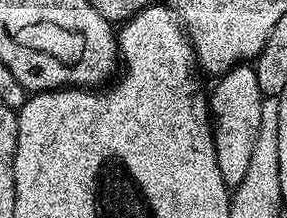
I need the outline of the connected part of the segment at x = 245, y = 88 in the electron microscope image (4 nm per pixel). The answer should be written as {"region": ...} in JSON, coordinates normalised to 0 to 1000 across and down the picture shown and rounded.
{"region":[[[833,294],[770,344],[760,376],[725,431],[732,477],[732,532],[746,587],[746,656],[753,661],[753,752],[767,752],[767,807],[780,807],[780,844],[794,858],[822,858],[850,803],[864,789],[864,748],[878,739],[878,674],[892,661],[892,619],[906,606],[906,505],[920,436],[906,422],[906,381],[892,367],[892,330],[882,298]]]}

